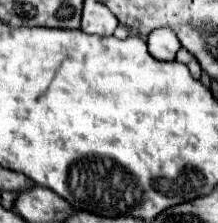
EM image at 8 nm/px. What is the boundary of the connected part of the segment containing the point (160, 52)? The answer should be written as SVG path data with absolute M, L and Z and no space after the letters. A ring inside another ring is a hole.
M158 27L154 33L148 35L148 51L158 61L174 61L178 49L182 47L178 41L178 35L170 27Z

